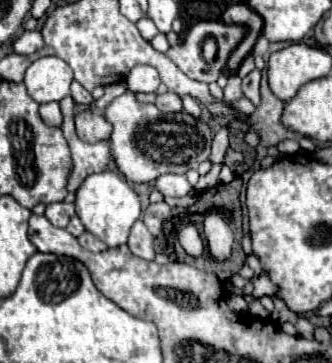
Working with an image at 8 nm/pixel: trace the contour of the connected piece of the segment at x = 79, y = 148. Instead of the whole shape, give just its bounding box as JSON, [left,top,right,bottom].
[59,96,111,192]

